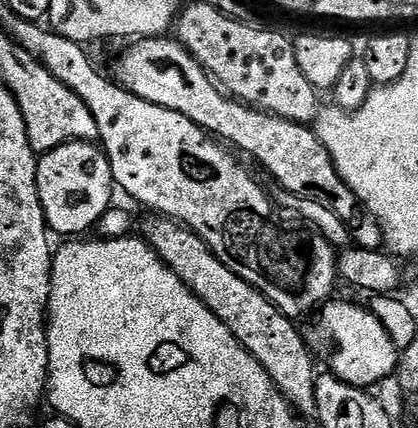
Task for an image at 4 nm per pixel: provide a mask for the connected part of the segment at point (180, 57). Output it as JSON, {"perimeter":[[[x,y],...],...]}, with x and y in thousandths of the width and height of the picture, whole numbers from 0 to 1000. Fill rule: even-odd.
{"perimeter":[[[414,89],[335,91],[309,107],[278,173],[280,192],[304,213],[344,236],[364,236],[364,245],[440,264],[440,273],[457,278],[486,306],[538,329],[553,346],[572,343],[560,348],[581,364],[600,362],[665,425],[672,444],[708,451],[708,460],[727,460],[737,470],[758,470],[775,479],[775,488],[794,488],[794,498],[823,516],[837,537],[840,561],[854,575],[883,586],[916,575],[914,540],[902,519],[866,491],[866,477],[813,414],[761,313],[734,290],[701,287],[572,241],[543,222],[445,121],[443,110]]]}

